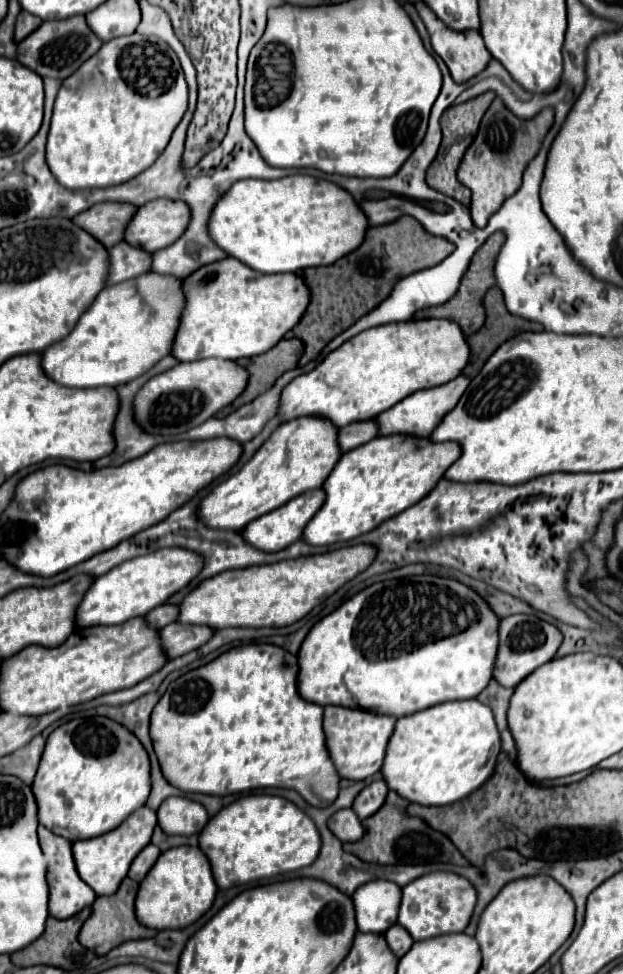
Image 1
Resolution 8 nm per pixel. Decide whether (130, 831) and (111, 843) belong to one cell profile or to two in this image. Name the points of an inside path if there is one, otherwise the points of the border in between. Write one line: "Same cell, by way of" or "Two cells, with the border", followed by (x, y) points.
Same cell, by way of (116, 834)

